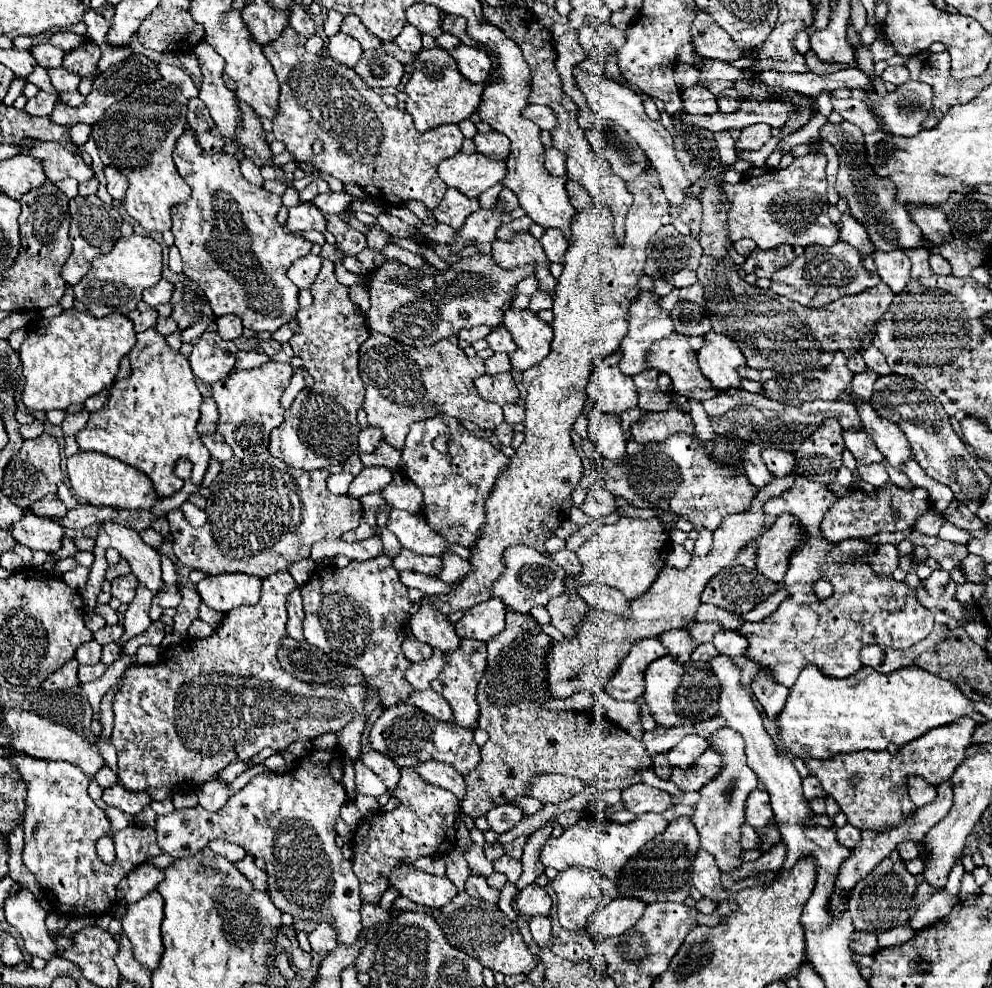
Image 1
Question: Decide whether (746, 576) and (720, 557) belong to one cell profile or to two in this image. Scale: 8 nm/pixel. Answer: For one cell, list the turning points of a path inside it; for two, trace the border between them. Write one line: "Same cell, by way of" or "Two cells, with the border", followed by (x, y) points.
Two cells, with the border (701, 603), (702, 592), (710, 583), (710, 580), (713, 580), (714, 576), (717, 576), (723, 569), (732, 567)

